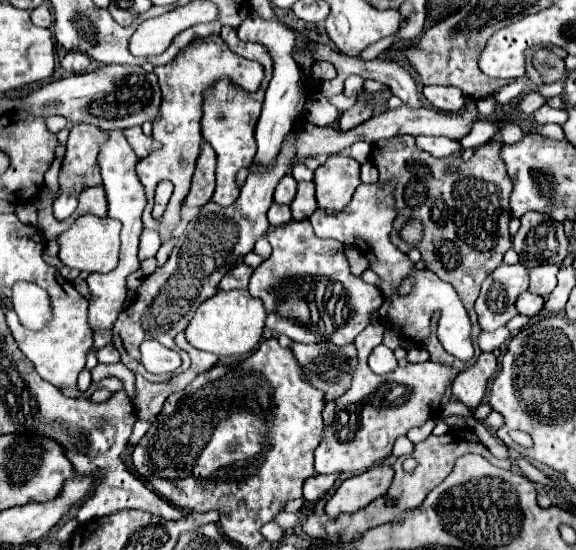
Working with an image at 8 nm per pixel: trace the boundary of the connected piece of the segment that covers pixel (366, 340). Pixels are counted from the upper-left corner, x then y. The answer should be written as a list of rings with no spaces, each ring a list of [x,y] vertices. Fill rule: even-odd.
[[[368,325],[354,341],[354,345],[358,349],[358,367],[354,373],[354,383],[340,397],[340,401],[326,403],[326,407],[322,411],[324,413],[324,437],[316,449],[316,459],[314,459],[314,467],[318,473],[362,473],[362,471],[370,469],[372,465],[380,463],[382,459],[390,457],[392,445],[400,435],[406,435],[412,427],[424,425],[424,421],[438,415],[444,391],[458,375],[456,369],[452,369],[448,365],[434,363],[430,359],[424,363],[408,363],[406,367],[398,367],[396,371],[392,371],[388,375],[372,373],[366,363],[366,359],[368,359],[366,351],[372,351],[374,347],[380,345],[383,335],[383,325]]]

